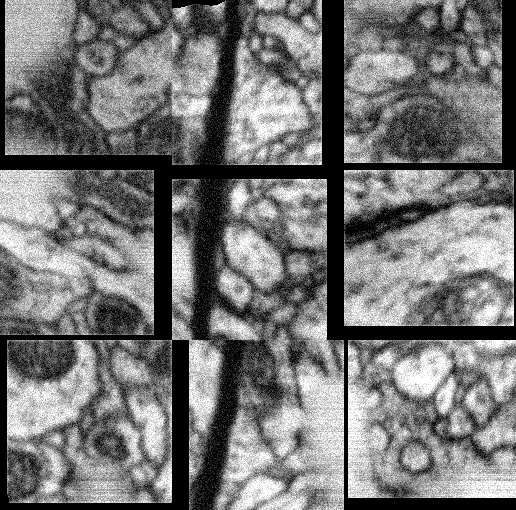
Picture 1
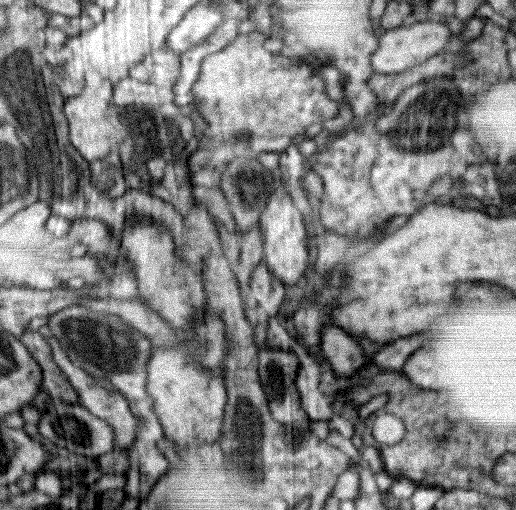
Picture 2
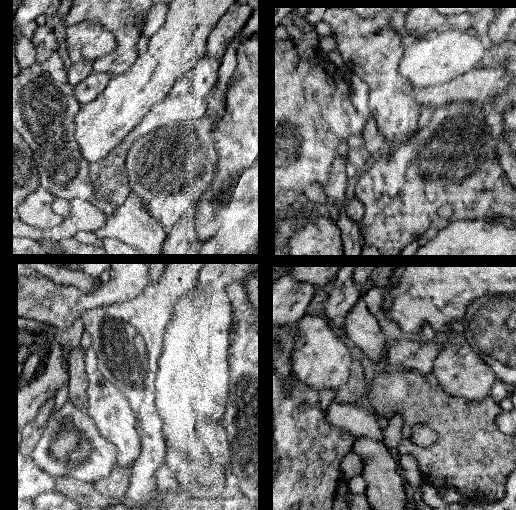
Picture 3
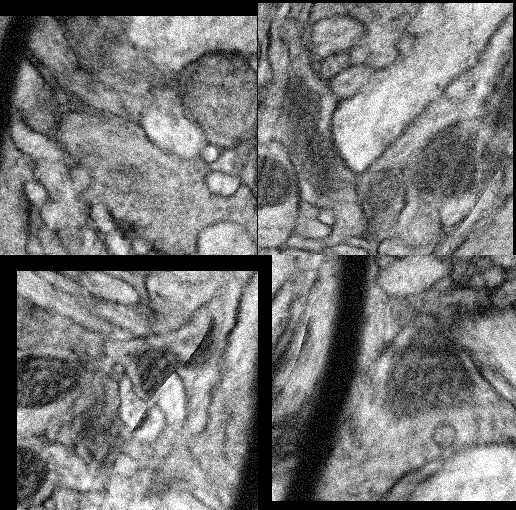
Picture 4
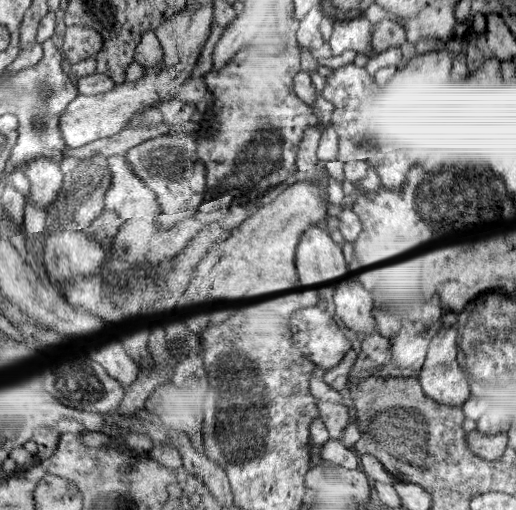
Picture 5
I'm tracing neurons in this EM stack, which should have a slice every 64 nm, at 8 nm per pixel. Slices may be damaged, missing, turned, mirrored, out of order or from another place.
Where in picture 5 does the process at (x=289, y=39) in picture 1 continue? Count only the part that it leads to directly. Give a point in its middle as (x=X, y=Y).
(x=358, y=104)

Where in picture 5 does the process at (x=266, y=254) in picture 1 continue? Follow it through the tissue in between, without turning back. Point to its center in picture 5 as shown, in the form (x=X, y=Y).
(x=324, y=272)

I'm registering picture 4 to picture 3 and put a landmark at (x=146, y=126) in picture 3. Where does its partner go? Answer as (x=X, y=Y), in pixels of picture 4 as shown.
(x=421, y=127)

